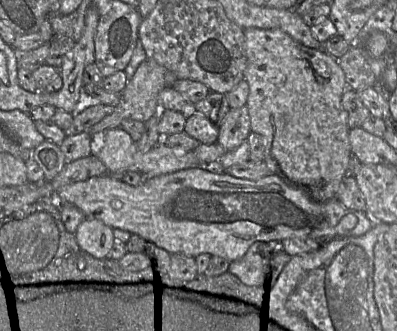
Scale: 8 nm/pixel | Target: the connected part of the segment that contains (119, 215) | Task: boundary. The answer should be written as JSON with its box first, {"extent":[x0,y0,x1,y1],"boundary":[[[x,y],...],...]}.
{"extent":[54,167,375,262],"boundary":[[[200,167],[146,178],[137,186],[127,184],[107,173],[65,185],[55,192],[54,199],[59,204],[69,203],[76,206],[87,218],[95,218],[111,228],[137,234],[148,243],[159,245],[171,254],[181,253],[195,258],[207,253],[230,262],[242,258],[256,241],[268,243],[300,238],[313,239],[324,244],[335,238],[361,236],[368,232],[375,222],[365,212],[348,209],[336,198],[325,202],[314,201],[306,192],[290,187],[275,174],[249,180]]]}

